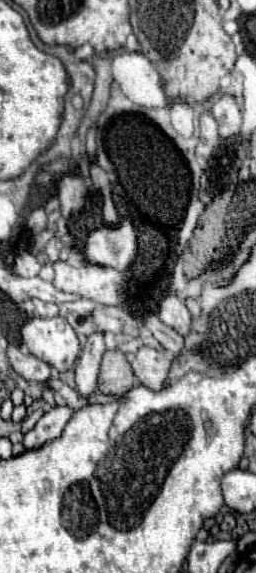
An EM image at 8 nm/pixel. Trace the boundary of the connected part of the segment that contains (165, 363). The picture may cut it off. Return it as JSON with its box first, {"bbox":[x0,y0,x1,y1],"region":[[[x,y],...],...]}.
{"bbox":[132,348,170,392],"region":[[[140,348],[132,360],[132,370],[142,386],[158,392],[168,378],[170,360],[154,348]]]}

